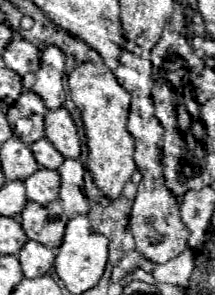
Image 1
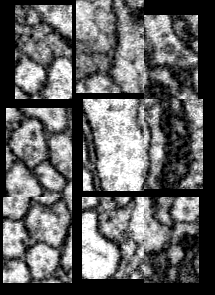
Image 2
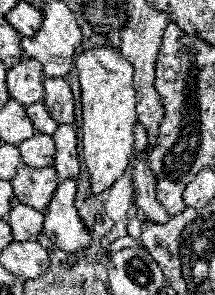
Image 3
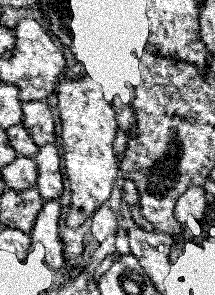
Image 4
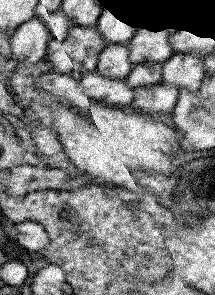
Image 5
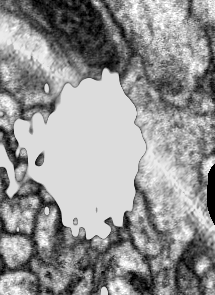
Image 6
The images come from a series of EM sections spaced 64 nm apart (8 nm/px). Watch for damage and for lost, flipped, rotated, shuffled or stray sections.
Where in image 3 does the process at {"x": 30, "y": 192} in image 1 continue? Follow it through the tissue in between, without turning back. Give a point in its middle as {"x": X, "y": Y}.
{"x": 40, "y": 153}

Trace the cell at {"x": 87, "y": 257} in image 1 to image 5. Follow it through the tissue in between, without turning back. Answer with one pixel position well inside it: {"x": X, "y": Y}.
{"x": 68, "y": 89}

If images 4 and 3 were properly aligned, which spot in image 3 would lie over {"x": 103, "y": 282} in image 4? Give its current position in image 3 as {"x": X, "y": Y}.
{"x": 110, "y": 263}

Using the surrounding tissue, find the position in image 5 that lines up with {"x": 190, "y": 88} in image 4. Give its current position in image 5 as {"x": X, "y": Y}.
{"x": 143, "y": 279}

